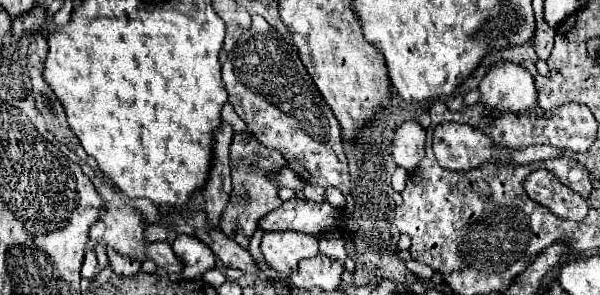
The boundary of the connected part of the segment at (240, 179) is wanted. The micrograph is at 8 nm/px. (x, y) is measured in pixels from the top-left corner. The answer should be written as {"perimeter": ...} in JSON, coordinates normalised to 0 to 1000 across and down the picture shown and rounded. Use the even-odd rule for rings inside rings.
{"perimeter":[[[390,454],[383,495],[383,563],[390,637],[380,698],[367,732],[367,780],[400,834],[413,841],[417,807],[430,780],[430,753],[470,692],[470,678],[463,671],[463,631],[443,603],[443,583],[473,569],[477,542],[460,508],[447,508],[443,495],[437,495],[420,454]]]}

